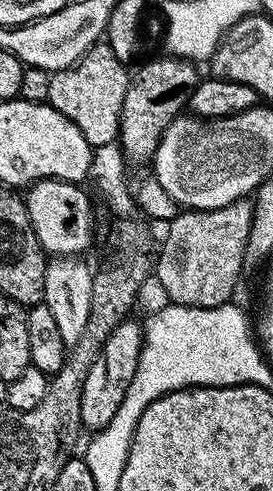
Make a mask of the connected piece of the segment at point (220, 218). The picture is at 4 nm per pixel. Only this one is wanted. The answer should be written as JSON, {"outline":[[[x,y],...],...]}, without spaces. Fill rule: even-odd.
{"outline":[[[250,200],[234,201],[225,207],[216,209],[187,209],[176,212],[166,226],[167,234],[163,237],[163,246],[158,246],[157,256],[153,261],[153,277],[159,280],[166,300],[172,305],[185,307],[217,307],[232,300],[235,288],[239,285],[239,276],[245,273],[245,243],[249,243],[249,223],[253,205]]]}

